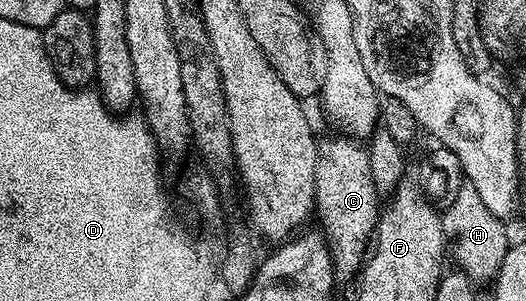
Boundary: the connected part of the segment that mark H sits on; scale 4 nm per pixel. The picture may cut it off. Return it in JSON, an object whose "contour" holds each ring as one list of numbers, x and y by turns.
{"contour":[[461,184,451,199,452,203,441,214,442,229,452,242,452,255,454,251,457,266,469,276,471,282,491,282,498,274,510,248,510,241,506,235,507,224,485,208,479,193,470,184]]}

